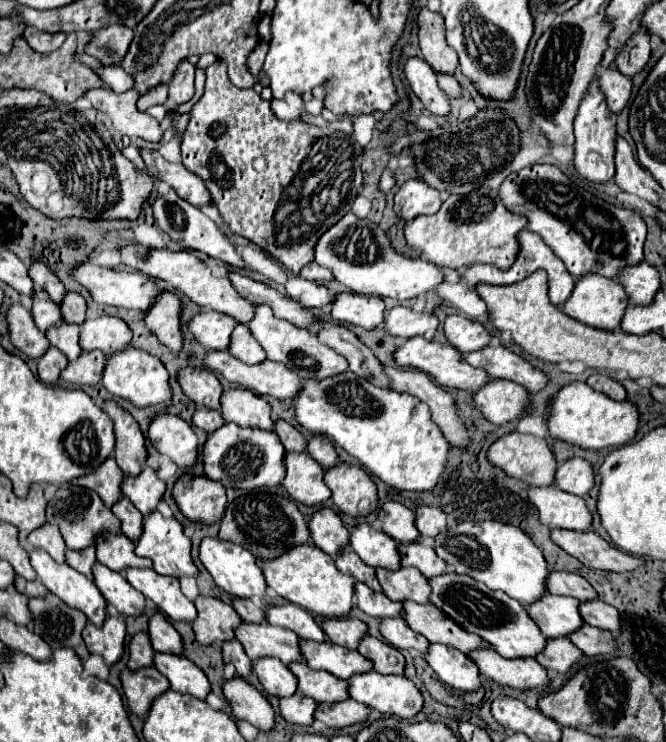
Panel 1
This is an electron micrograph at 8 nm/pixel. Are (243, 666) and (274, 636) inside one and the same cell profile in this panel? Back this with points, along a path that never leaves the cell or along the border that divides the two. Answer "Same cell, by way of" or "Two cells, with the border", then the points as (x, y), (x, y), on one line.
Two cells, with the border (235, 638), (242, 644), (242, 647), (244, 647), (246, 655), (248, 655), (248, 657), (253, 662)

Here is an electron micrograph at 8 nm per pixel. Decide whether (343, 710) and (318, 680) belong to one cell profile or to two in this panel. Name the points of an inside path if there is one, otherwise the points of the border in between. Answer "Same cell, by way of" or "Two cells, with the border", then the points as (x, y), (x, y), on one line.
Two cells, with the border (317, 704), (332, 704), (338, 701), (345, 701), (347, 698), (349, 698)

